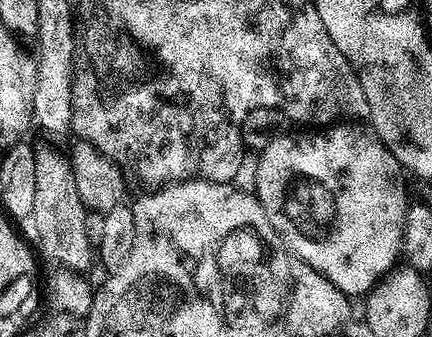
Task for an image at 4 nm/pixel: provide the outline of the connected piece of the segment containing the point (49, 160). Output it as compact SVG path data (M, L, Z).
M43 148L39 152L34 153L36 171L36 199L33 202L33 216L31 226L35 230L35 234L39 240L39 246L42 252L51 260L62 267L72 268L75 271L86 271L91 260L93 262L93 246L89 242L85 233L85 218L87 217L86 206L82 204L82 200L75 187L75 180L72 174L72 166L70 161L53 148Z

